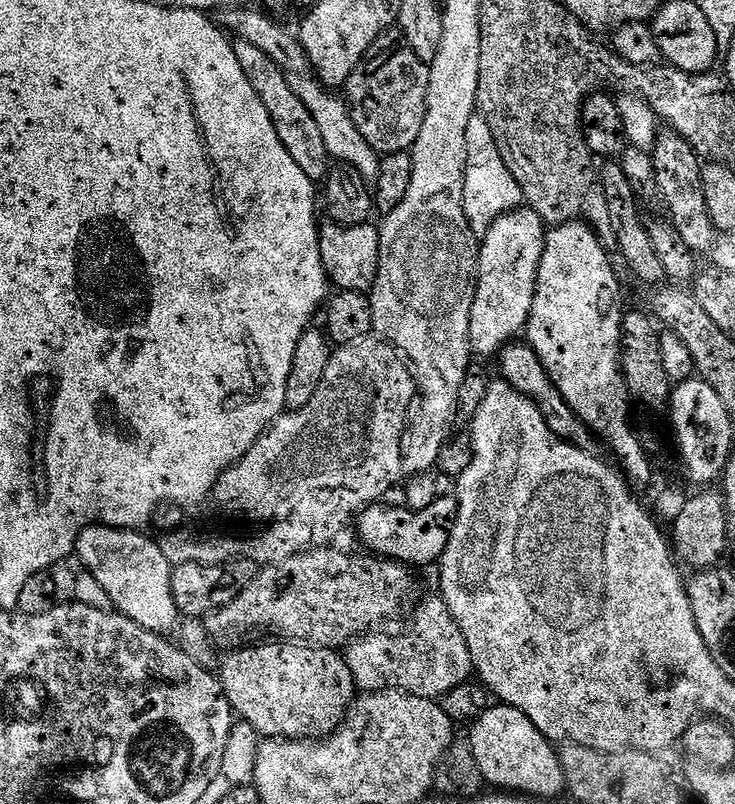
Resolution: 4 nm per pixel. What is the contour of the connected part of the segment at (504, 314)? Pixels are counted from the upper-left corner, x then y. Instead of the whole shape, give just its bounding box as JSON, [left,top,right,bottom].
[468,206,546,357]

